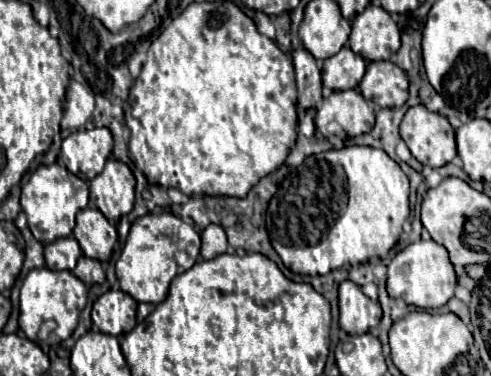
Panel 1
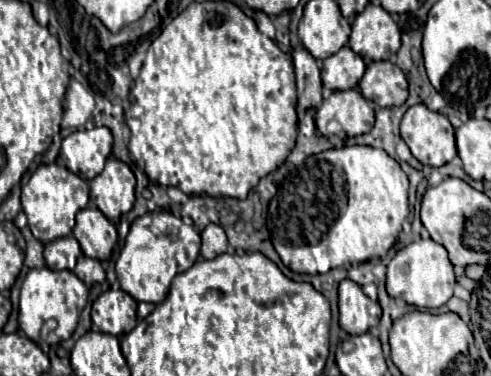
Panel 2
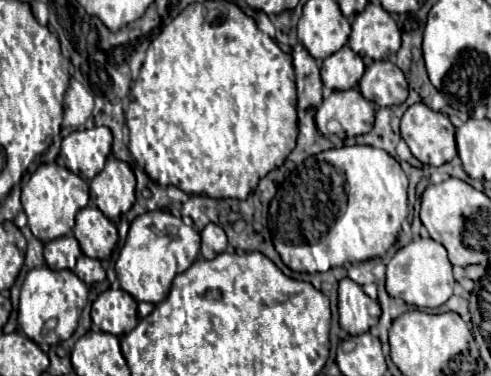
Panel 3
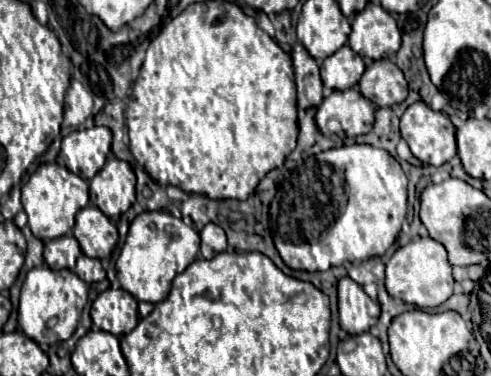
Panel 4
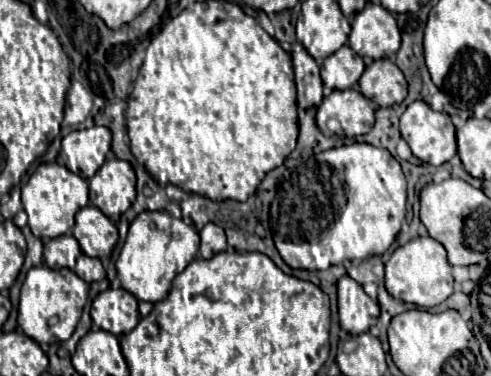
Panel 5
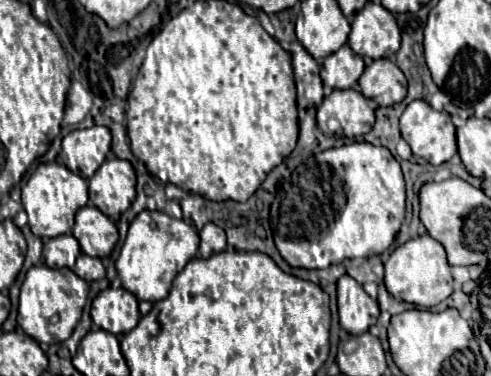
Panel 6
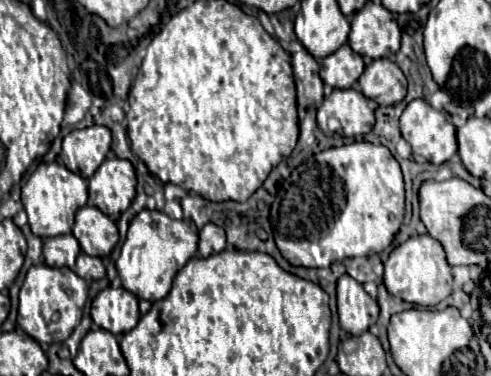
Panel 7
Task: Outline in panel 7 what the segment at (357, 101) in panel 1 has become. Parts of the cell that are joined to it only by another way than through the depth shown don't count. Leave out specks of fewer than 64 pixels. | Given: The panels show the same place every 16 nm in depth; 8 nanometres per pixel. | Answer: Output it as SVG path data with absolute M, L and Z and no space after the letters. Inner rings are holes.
M334 90L328 98L324 98L318 108L318 126L325 134L339 132L336 118L344 128L344 136L354 138L368 134L374 124L374 108L368 104L368 98L358 90Z

